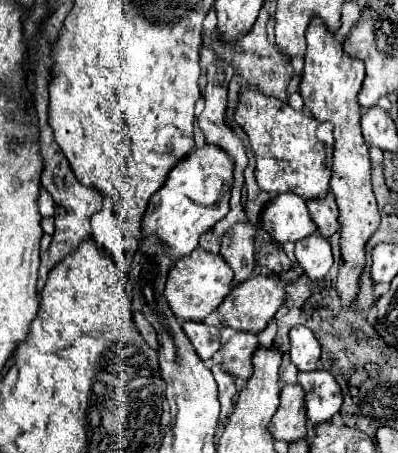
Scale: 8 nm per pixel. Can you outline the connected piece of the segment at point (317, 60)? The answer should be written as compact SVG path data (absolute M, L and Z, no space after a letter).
M314 18L306 30L306 58L304 58L304 76L300 80L300 96L310 114L320 122L334 124L334 166L330 178L330 190L336 196L338 204L338 222L340 222L340 252L342 268L338 274L336 290L342 306L350 306L356 300L360 274L366 266L364 246L368 238L380 226L380 212L370 184L370 160L368 146L360 132L360 104L358 92L364 80L364 62L348 56L342 50L342 42L334 38L324 28L320 18Z

